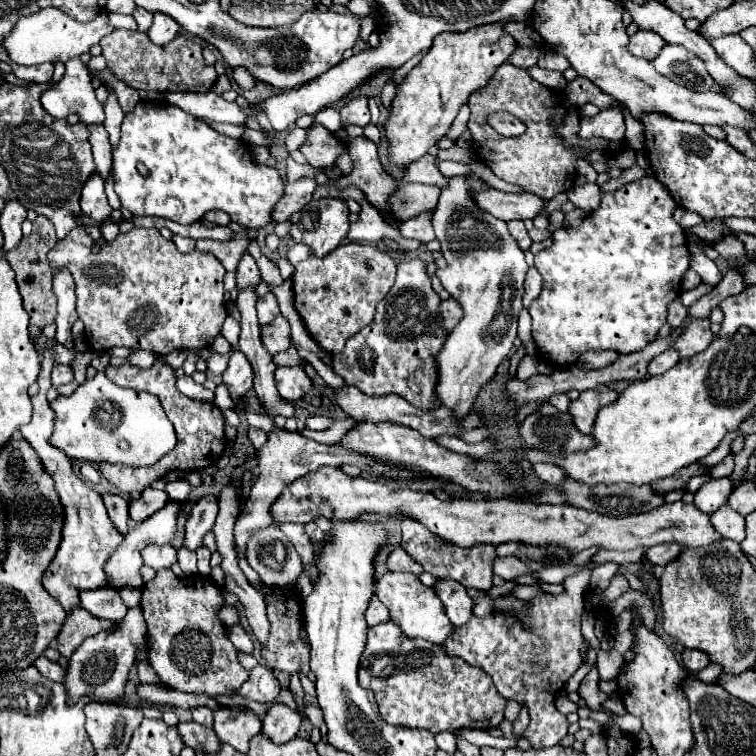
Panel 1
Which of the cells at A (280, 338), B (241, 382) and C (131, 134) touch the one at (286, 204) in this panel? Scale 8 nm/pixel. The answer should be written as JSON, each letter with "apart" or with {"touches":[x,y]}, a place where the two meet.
{"A":"apart","B":"apart","C":{"touches":[277,202]}}

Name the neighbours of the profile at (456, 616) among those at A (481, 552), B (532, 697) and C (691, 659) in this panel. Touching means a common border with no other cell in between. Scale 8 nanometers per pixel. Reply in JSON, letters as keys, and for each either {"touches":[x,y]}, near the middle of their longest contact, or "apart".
{"A":{"touches":[454,579]},"B":{"touches":[464,623]},"C":"apart"}

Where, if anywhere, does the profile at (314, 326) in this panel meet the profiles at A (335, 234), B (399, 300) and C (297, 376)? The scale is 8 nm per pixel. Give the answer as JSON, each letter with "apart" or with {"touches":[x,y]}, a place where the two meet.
{"A":{"touches":[328,253]},"B":{"touches":[374,311]},"C":"apart"}

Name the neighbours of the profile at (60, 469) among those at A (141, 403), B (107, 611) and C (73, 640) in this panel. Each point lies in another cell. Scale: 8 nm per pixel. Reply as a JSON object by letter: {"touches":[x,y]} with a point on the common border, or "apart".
{"A":{"touches":[51,434]},"B":{"touches":[90,589]},"C":{"touches":[72,607]}}

